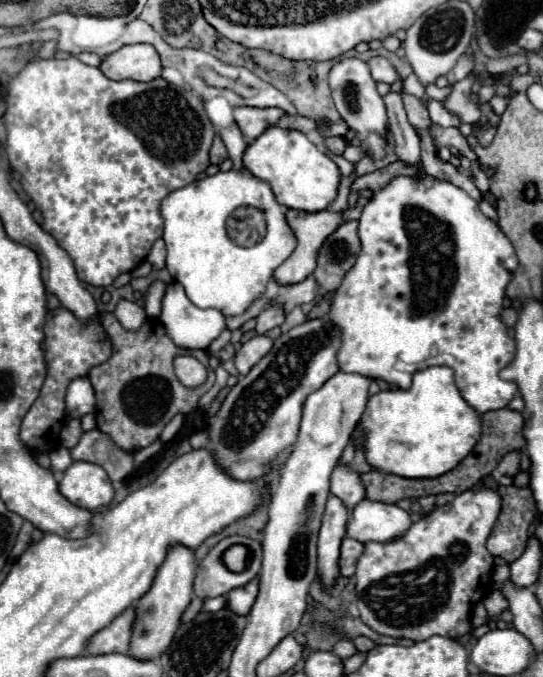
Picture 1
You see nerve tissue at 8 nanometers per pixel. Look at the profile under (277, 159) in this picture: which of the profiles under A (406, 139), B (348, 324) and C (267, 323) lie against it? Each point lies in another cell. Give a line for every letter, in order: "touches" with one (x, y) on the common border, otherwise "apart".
A: apart
B: apart
C: apart

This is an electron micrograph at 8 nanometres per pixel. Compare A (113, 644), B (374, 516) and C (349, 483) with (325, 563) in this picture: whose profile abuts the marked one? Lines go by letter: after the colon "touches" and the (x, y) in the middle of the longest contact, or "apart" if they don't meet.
A: apart
B: touches (346, 524)
C: touches (341, 500)

